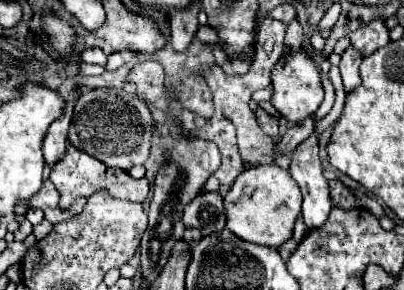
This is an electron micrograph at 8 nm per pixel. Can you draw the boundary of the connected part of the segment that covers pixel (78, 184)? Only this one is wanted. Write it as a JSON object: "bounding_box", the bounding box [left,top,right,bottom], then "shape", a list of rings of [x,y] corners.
{"bounding_box":[51,146,149,208],"shape":[[[67,146],[67,152],[61,160],[57,160],[51,168],[51,182],[57,186],[61,198],[59,198],[59,206],[61,208],[69,208],[79,196],[91,196],[95,190],[99,188],[107,188],[115,198],[121,200],[131,200],[131,202],[143,202],[149,194],[149,180],[147,178],[131,178],[129,172],[125,170],[113,170],[109,166],[105,166],[103,162],[97,162],[93,156],[85,154],[83,150],[75,148],[75,146]]]}

